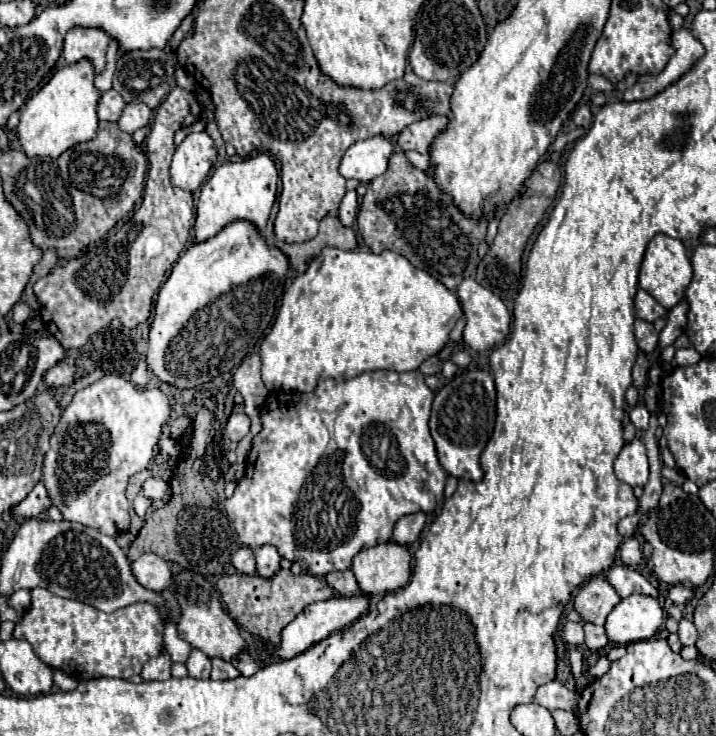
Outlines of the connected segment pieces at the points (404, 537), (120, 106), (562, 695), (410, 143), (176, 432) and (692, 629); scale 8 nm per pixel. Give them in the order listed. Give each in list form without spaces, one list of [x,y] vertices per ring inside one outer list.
[[[414,512],[414,514],[406,514],[404,518],[400,518],[394,526],[394,534],[392,540],[400,542],[404,546],[410,546],[422,532],[426,522],[426,514],[424,512]]]
[[[108,90],[100,96],[100,100],[98,100],[98,120],[116,122],[116,118],[120,118],[122,110],[124,110],[124,102],[122,102],[120,94],[116,94],[116,90]]]
[[[552,680],[548,684],[542,684],[534,696],[534,702],[548,708],[548,710],[568,710],[574,712],[576,710],[576,702],[578,702],[578,694],[568,690],[564,684],[560,684],[558,680]]]
[[[426,118],[420,122],[414,122],[412,126],[406,126],[398,136],[398,146],[406,150],[414,150],[420,154],[430,154],[430,148],[438,134],[442,134],[448,128],[448,118]]]
[[[178,416],[178,418],[174,418],[172,424],[170,424],[170,432],[172,432],[170,436],[172,436],[172,438],[180,438],[180,436],[184,436],[186,432],[190,432],[190,428],[192,428],[190,418]]]
[[[682,618],[682,620],[680,620],[680,628],[678,628],[678,638],[680,638],[682,646],[694,646],[696,640],[698,640],[698,630],[696,630],[696,626],[694,626],[690,620]]]

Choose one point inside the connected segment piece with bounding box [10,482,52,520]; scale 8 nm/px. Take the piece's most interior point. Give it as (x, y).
(37, 503)

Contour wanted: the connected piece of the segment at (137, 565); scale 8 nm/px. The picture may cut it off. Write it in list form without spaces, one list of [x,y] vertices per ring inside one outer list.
[[[142,554],[136,562],[132,562],[132,572],[136,580],[154,592],[164,592],[172,586],[172,570],[166,560],[156,554]]]

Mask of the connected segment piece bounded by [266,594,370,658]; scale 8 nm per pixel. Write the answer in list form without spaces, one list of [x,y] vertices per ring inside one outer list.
[[[358,594],[358,596],[334,596],[330,600],[322,600],[322,602],[314,602],[310,606],[306,606],[306,610],[302,614],[298,614],[284,630],[282,630],[282,644],[280,648],[272,648],[266,646],[266,650],[270,654],[276,654],[280,658],[294,658],[302,652],[306,652],[312,644],[318,644],[320,640],[328,638],[332,632],[338,632],[342,628],[346,628],[348,624],[352,624],[354,620],[358,620],[370,604],[370,596],[368,594]]]

